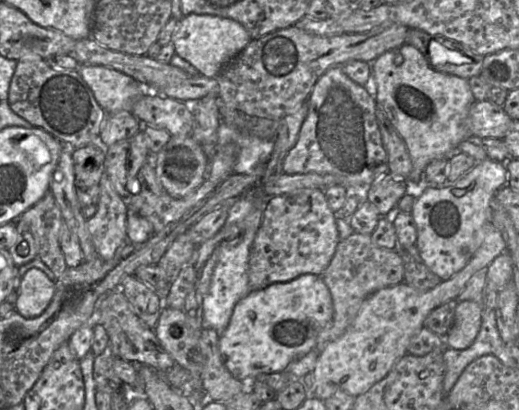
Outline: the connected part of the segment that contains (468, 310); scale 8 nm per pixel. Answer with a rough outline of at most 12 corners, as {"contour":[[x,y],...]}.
{"contour":[[458,302],[444,336],[447,348],[466,349],[481,326],[482,307]]}

